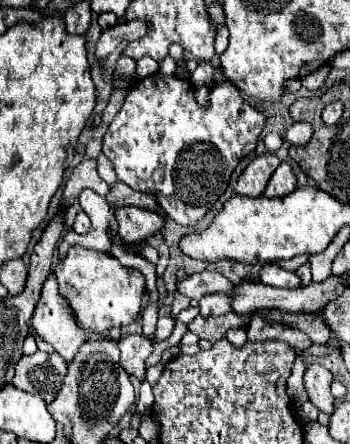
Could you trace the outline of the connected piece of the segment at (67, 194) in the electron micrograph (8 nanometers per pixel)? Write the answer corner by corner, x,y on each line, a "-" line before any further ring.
84,159
70,175
68,183
66,183
66,189
64,189
64,197
62,197
62,203
66,205
72,205
74,197
84,189
84,187
90,187
94,189
96,193
100,195
106,195
108,193
108,185
98,177
96,173
96,159

